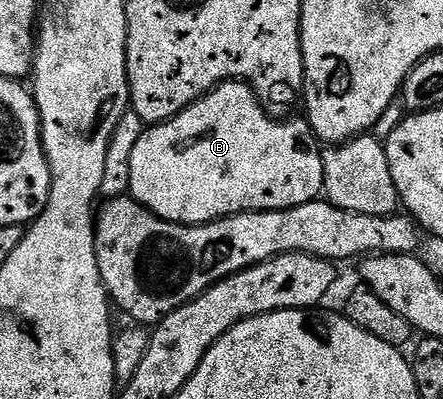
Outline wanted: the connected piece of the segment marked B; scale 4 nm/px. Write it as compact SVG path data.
M232 80L230 82L221 82L210 94L205 94L203 97L199 98L191 106L186 106L186 108L181 111L177 116L173 116L168 122L157 122L151 125L148 125L144 129L143 134L140 136L140 139L137 140L136 147L133 148L132 154L132 163L129 169L129 176L131 177L130 184L130 197L134 198L136 202L140 202L147 210L150 210L151 213L158 216L158 218L164 218L170 222L181 222L185 226L202 226L205 222L215 222L219 218L227 218L231 214L245 214L248 210L288 210L294 206L300 206L309 201L309 194L307 194L307 138L302 134L301 131L295 130L295 126L291 122L283 122L287 120L280 120L278 117L272 116L267 107L263 105L255 96L255 91L247 85L246 82L240 82L238 80Z

